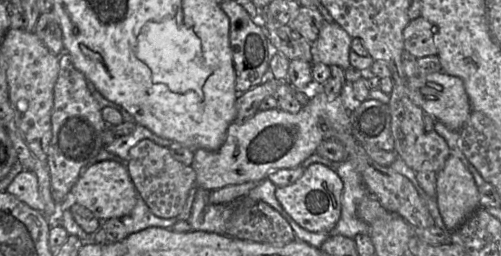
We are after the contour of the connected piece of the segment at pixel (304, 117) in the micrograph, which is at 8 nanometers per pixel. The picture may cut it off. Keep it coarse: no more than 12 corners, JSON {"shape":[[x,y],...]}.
{"shape":[[321,84],[297,113],[232,122],[217,151],[194,151],[211,191],[301,166],[351,133],[341,95]]}

